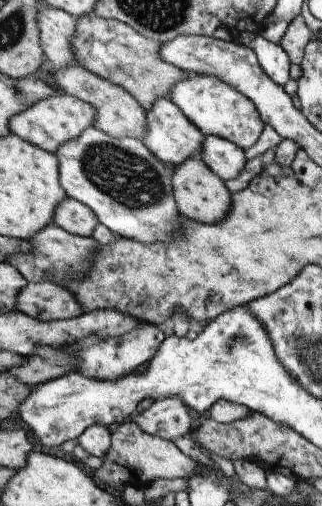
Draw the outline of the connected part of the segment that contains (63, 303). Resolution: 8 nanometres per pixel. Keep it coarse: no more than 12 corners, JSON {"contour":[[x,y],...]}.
{"contour":[[28,282],[16,309],[48,322],[84,315],[65,285]]}

